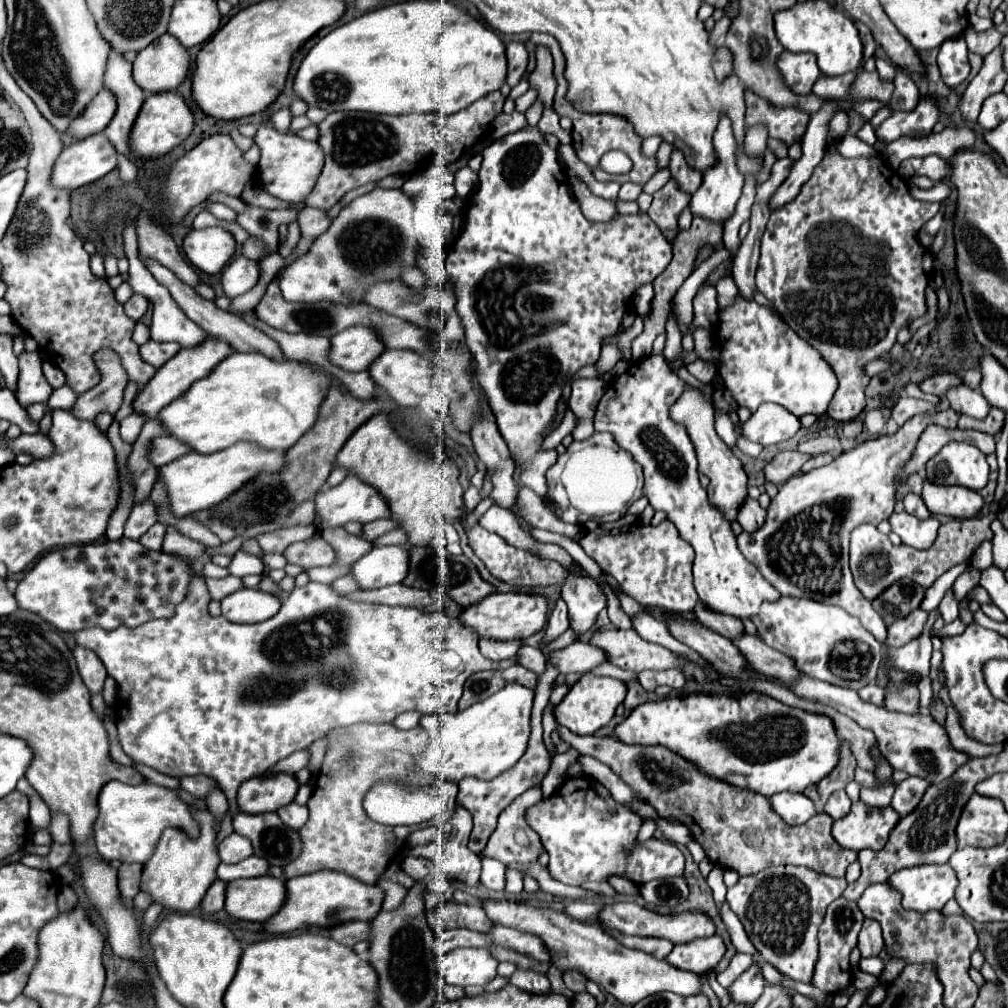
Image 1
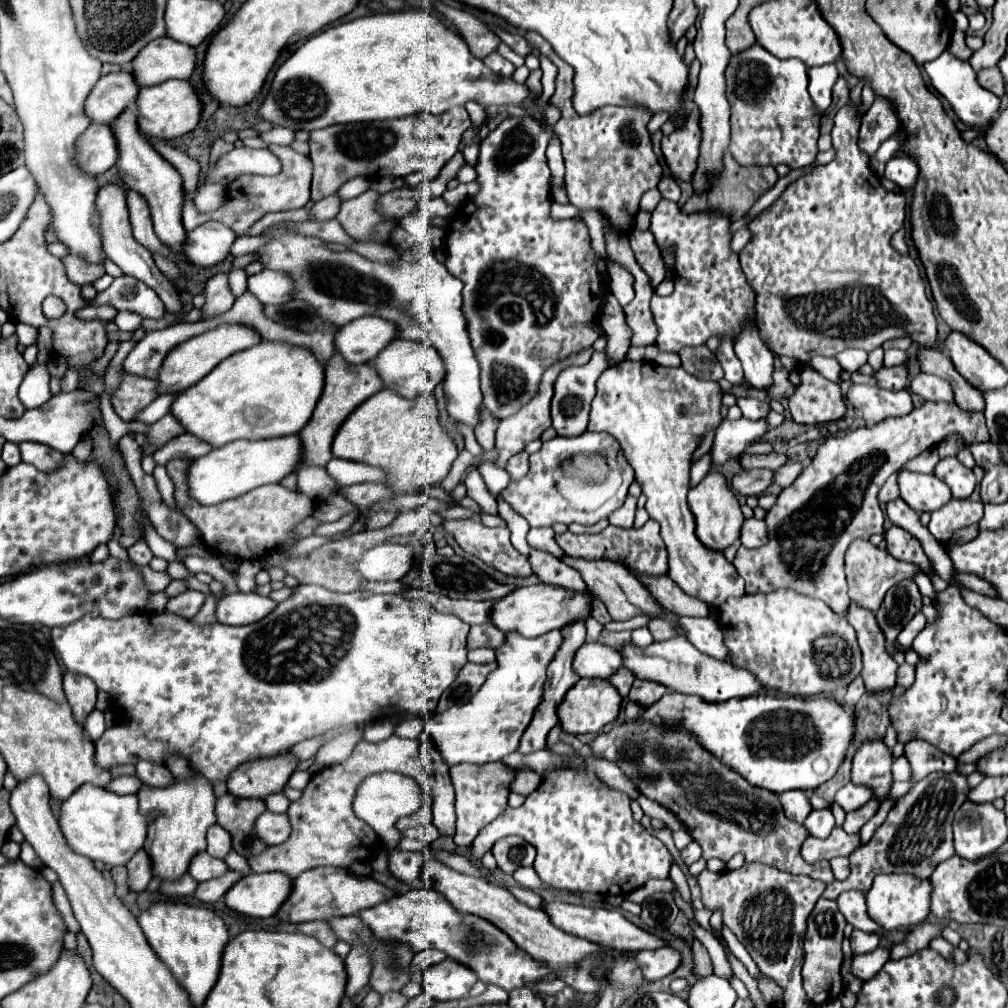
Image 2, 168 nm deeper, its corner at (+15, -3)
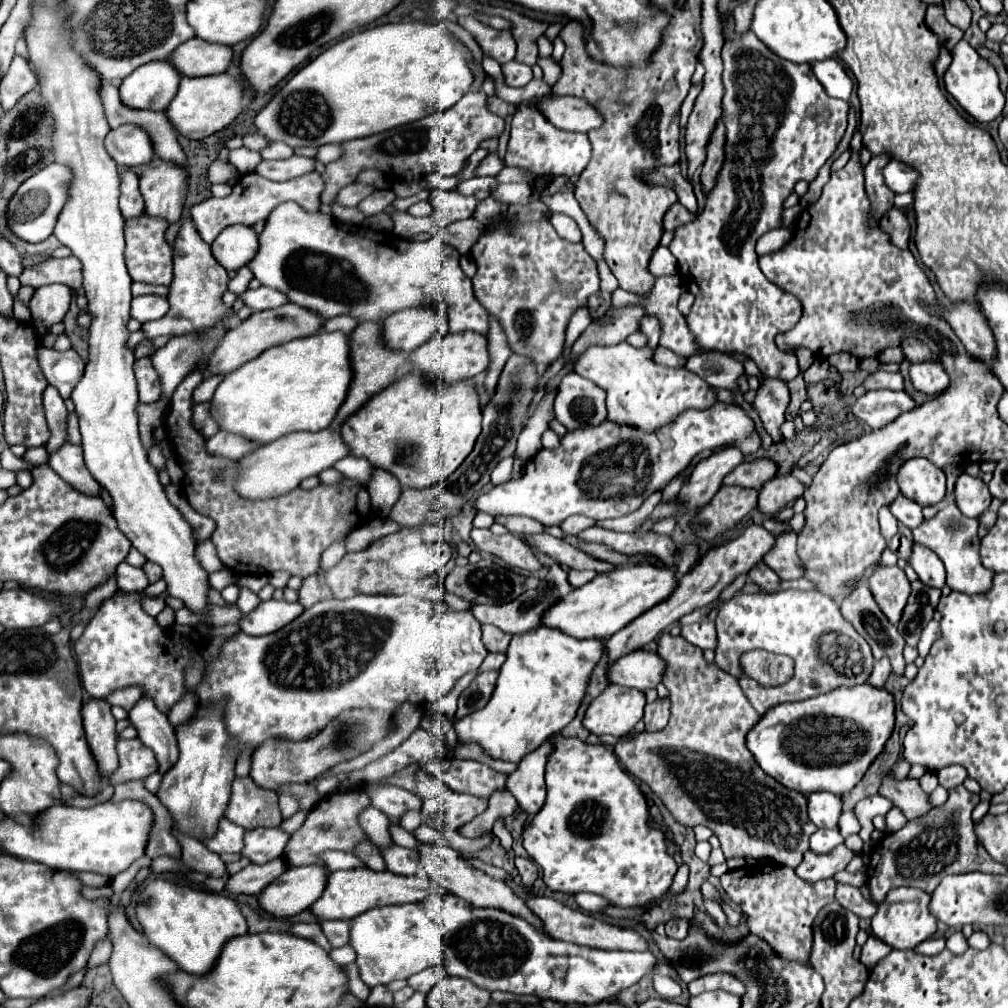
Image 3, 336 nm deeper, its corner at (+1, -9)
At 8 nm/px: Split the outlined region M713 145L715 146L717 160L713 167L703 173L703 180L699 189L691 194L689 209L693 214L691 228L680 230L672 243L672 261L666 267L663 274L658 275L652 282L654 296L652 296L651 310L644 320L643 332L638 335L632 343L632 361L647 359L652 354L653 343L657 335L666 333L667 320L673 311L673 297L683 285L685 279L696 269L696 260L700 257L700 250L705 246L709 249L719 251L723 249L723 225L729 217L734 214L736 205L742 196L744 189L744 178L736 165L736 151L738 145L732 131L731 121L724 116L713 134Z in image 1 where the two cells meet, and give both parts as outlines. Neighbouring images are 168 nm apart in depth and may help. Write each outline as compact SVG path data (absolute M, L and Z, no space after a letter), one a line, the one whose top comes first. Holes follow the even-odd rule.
M724 116L713 134L713 145L715 146L717 160L713 167L703 173L703 180L699 189L691 194L689 209L693 217L706 219L708 222L725 224L729 217L734 214L736 205L742 196L744 189L744 178L736 165L736 151L738 145L732 131L731 121Z
M693 217L691 228L680 230L676 234L672 243L672 261L666 267L663 274L658 275L652 282L654 287L654 296L652 296L651 310L648 312L646 320L644 320L643 332L638 335L632 343L632 361L647 359L652 354L653 343L657 335L666 333L667 320L673 311L673 297L675 297L678 289L683 285L685 279L691 275L696 269L696 260L700 257L700 250L705 246L709 249L719 251L723 249L723 225L720 223L708 222L700 217Z

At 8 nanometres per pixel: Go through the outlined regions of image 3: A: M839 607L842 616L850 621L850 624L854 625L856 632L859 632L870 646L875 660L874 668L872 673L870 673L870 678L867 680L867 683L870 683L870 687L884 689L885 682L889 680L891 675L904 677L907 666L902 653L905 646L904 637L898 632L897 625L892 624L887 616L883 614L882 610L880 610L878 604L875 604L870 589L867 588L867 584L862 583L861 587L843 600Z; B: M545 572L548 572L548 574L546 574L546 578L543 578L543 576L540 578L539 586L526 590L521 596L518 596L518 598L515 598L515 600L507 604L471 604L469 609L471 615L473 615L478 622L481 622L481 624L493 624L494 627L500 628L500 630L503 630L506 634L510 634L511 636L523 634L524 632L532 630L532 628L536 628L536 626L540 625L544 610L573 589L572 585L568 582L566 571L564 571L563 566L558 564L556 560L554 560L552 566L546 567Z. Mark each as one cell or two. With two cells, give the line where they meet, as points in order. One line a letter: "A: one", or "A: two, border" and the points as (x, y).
A: two, border (875, 661), (885, 658), (889, 662), (891, 674)
B: one

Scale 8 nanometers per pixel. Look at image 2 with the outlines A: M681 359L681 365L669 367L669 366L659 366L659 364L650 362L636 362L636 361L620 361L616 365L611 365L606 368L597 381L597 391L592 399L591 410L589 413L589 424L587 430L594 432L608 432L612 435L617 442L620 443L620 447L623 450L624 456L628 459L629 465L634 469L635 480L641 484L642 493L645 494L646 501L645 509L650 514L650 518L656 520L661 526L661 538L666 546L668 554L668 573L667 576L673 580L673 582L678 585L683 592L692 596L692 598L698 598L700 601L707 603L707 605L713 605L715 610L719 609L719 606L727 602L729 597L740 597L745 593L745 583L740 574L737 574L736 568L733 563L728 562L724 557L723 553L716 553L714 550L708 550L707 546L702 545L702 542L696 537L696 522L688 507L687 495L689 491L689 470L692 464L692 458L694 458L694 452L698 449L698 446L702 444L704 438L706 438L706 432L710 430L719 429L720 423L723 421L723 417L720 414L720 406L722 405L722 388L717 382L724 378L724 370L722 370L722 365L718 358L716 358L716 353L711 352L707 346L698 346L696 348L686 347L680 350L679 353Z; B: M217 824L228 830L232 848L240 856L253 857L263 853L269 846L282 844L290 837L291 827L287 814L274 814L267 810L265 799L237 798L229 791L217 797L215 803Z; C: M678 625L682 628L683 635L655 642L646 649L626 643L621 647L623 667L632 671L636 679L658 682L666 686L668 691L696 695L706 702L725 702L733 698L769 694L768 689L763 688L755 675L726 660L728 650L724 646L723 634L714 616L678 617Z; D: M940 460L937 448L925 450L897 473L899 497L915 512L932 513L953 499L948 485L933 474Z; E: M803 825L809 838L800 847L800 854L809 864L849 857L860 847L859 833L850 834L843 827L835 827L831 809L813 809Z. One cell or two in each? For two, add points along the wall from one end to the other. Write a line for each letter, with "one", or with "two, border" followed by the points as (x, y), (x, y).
A: two, border (680, 365), (689, 373), (701, 379), (716, 381)
B: two, border (266, 810), (253, 822), (252, 826), (254, 833), (267, 846)
C: two, border (682, 635), (704, 653), (725, 660)
D: two, border (903, 469), (918, 472), (932, 473)
E: two, border (835, 827), (826, 837), (809, 836)

